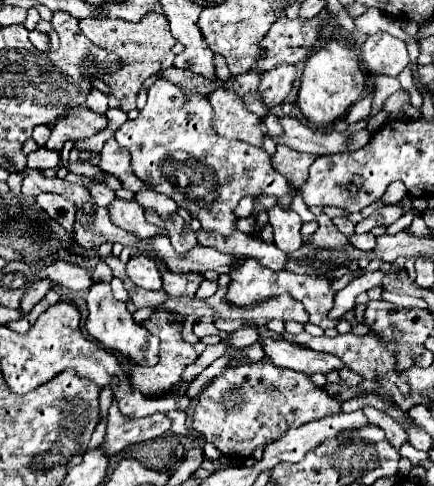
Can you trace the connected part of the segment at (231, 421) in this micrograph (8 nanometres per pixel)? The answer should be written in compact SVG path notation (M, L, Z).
M260 360L226 368L206 384L196 398L192 428L204 436L206 442L212 442L224 456L248 458L258 446L266 446L284 436L284 430L336 412L340 412L340 402L326 390L312 386L308 376Z

